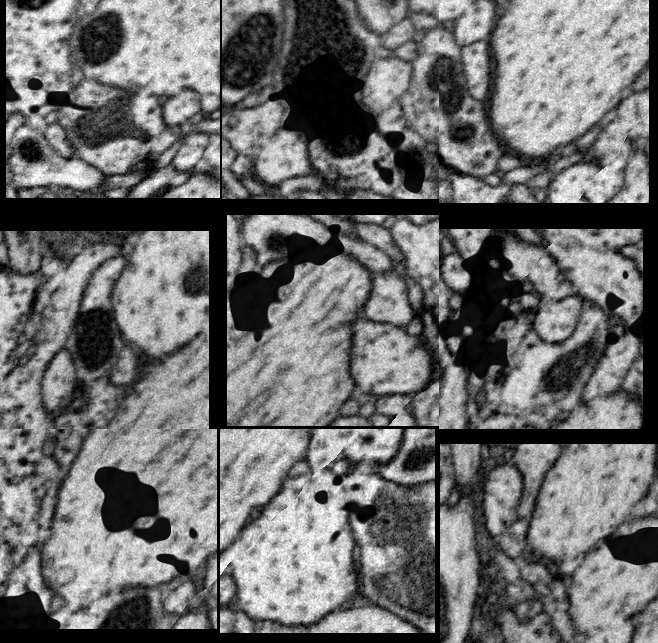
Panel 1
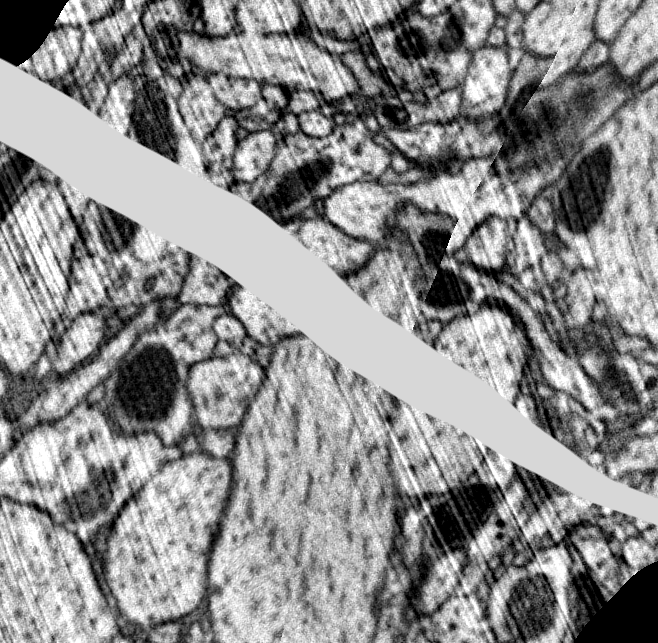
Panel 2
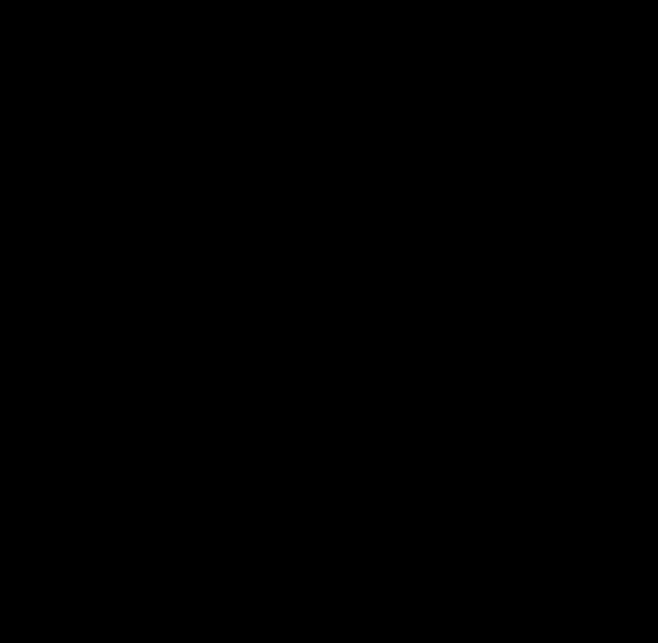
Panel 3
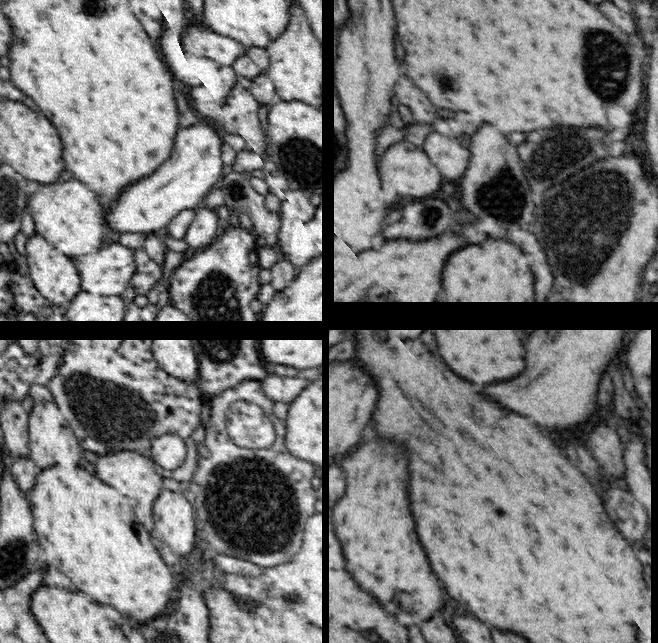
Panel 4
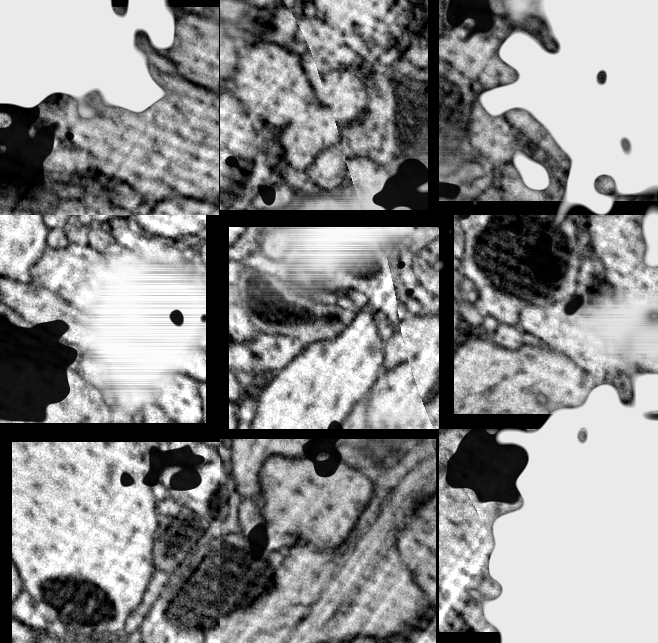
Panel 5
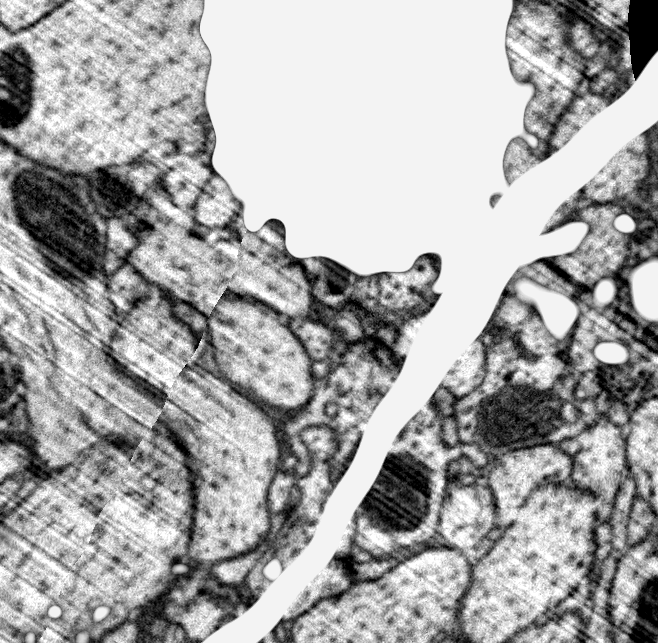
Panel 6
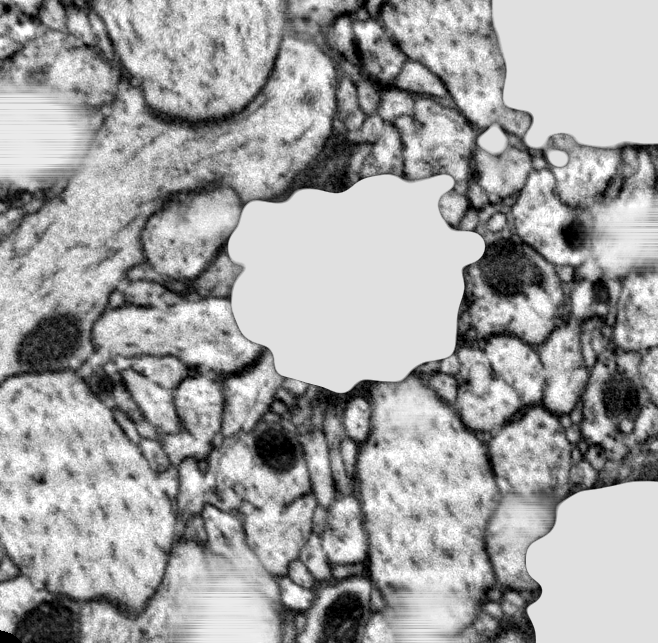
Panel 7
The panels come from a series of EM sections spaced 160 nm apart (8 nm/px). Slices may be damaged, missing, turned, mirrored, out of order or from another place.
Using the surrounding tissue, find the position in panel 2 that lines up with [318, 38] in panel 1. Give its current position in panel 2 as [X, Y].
[556, 110]

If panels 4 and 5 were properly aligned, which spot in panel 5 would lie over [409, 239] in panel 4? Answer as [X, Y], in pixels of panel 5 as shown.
[265, 410]

